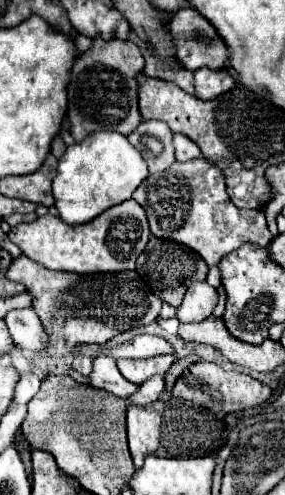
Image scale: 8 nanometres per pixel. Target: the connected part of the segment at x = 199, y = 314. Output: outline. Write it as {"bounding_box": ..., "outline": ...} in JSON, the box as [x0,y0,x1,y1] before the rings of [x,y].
{"bounding_box":[177,282,217,324],"outline":[[[193,282],[193,286],[189,286],[181,306],[177,308],[177,320],[181,324],[201,322],[211,316],[215,304],[217,304],[217,290],[213,286],[209,286],[207,282]]]}

